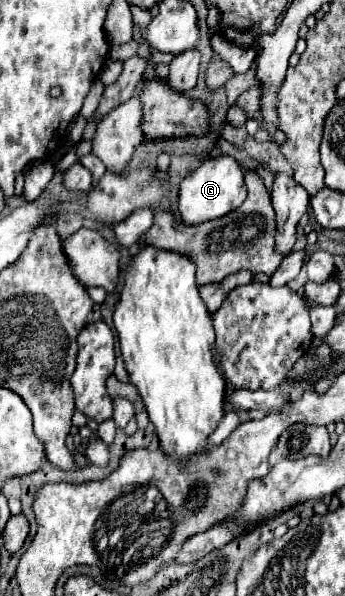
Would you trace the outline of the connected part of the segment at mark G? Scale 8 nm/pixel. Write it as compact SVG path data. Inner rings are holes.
M232 156L206 158L194 172L190 172L180 182L178 192L178 214L186 224L202 224L214 218L222 218L228 212L236 210L246 198L244 172L240 164Z

